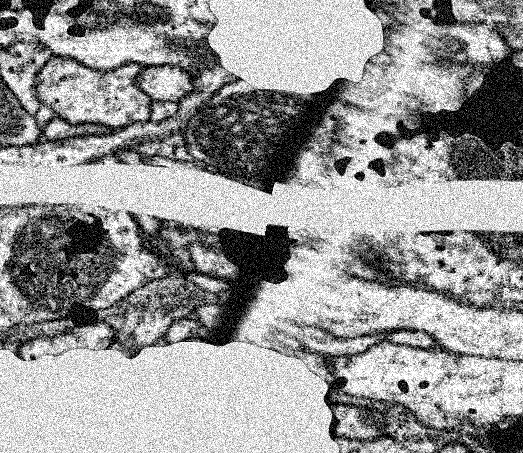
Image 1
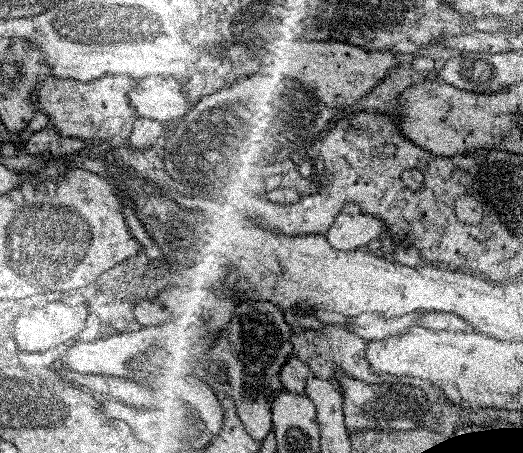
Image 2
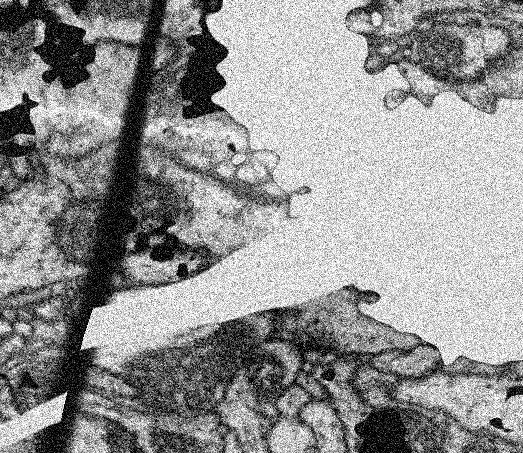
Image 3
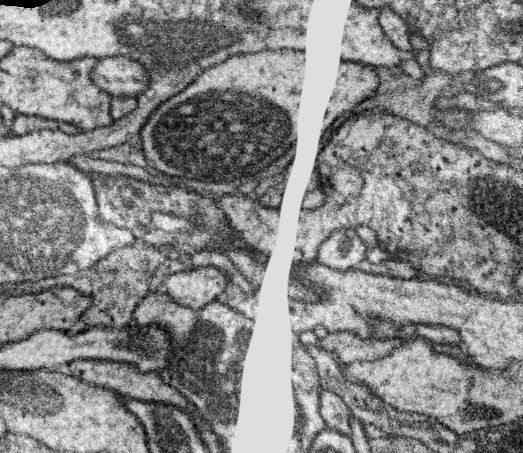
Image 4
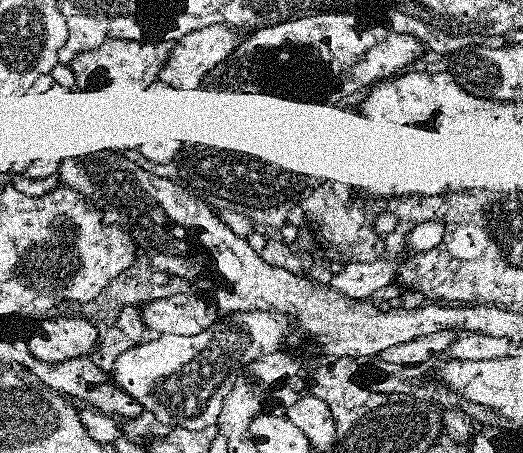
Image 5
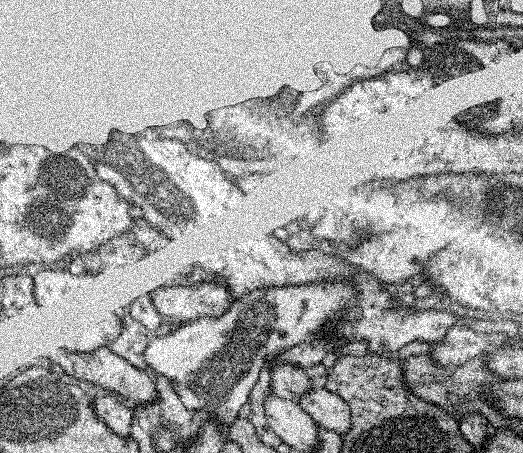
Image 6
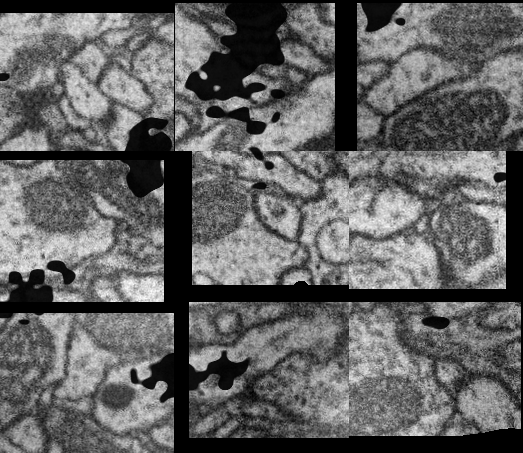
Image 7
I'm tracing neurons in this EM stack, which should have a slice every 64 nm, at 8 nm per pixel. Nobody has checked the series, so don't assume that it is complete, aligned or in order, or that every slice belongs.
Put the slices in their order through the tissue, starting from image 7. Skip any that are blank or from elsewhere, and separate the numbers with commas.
7, 6, 5, 3, 2, 1, 4

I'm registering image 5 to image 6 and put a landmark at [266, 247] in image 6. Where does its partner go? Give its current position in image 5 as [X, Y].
[245, 257]

